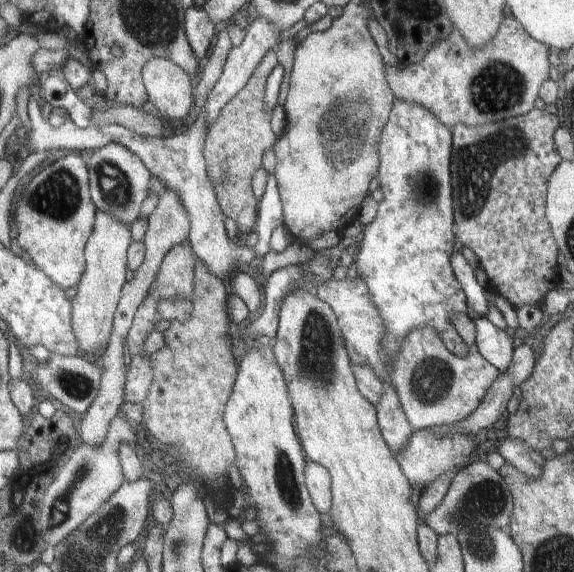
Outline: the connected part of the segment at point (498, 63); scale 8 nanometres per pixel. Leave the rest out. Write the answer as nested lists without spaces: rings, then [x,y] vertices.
[[[504,16],[495,38],[483,48],[473,48],[453,28],[447,40],[435,42],[422,62],[395,68],[383,62],[385,80],[394,97],[425,106],[451,129],[457,122],[479,126],[528,114],[539,88],[549,79],[549,50],[525,32],[513,16]]]

